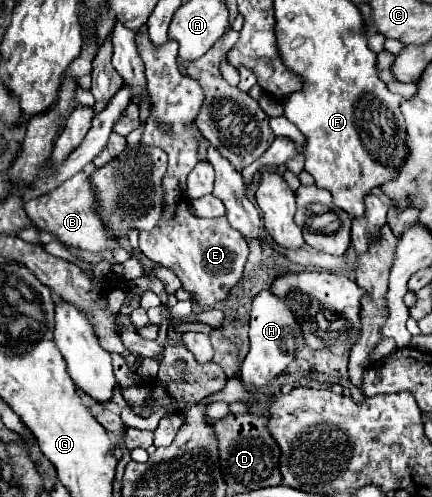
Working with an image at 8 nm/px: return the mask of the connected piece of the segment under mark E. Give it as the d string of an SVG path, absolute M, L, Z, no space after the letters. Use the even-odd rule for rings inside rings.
M143 29L137 31L135 43L145 63L145 75L153 103L141 143L157 145L169 155L169 171L163 179L167 209L153 231L143 231L139 235L139 245L145 257L171 269L181 279L183 289L191 295L191 301L201 307L213 307L219 301L225 301L231 289L239 283L249 247L243 233L233 229L227 217L199 219L187 209L189 199L185 193L185 179L189 171L197 165L197 143L201 139L201 133L195 127L195 113L199 113L203 105L203 89L193 79L179 73L177 41L169 39L167 45L159 45L159 49L155 49L155 45L151 45L151 39L147 37L147 31ZM161 123L169 125L171 131L161 131Z

